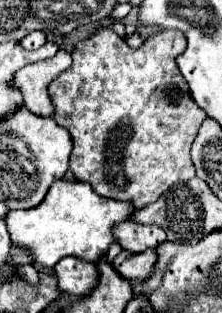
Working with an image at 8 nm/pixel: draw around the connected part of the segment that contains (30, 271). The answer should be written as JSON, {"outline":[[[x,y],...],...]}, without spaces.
{"outline":[[[24,265],[19,267],[17,269],[17,273],[30,284],[34,285],[39,282],[39,274],[36,268],[32,265]]]}

